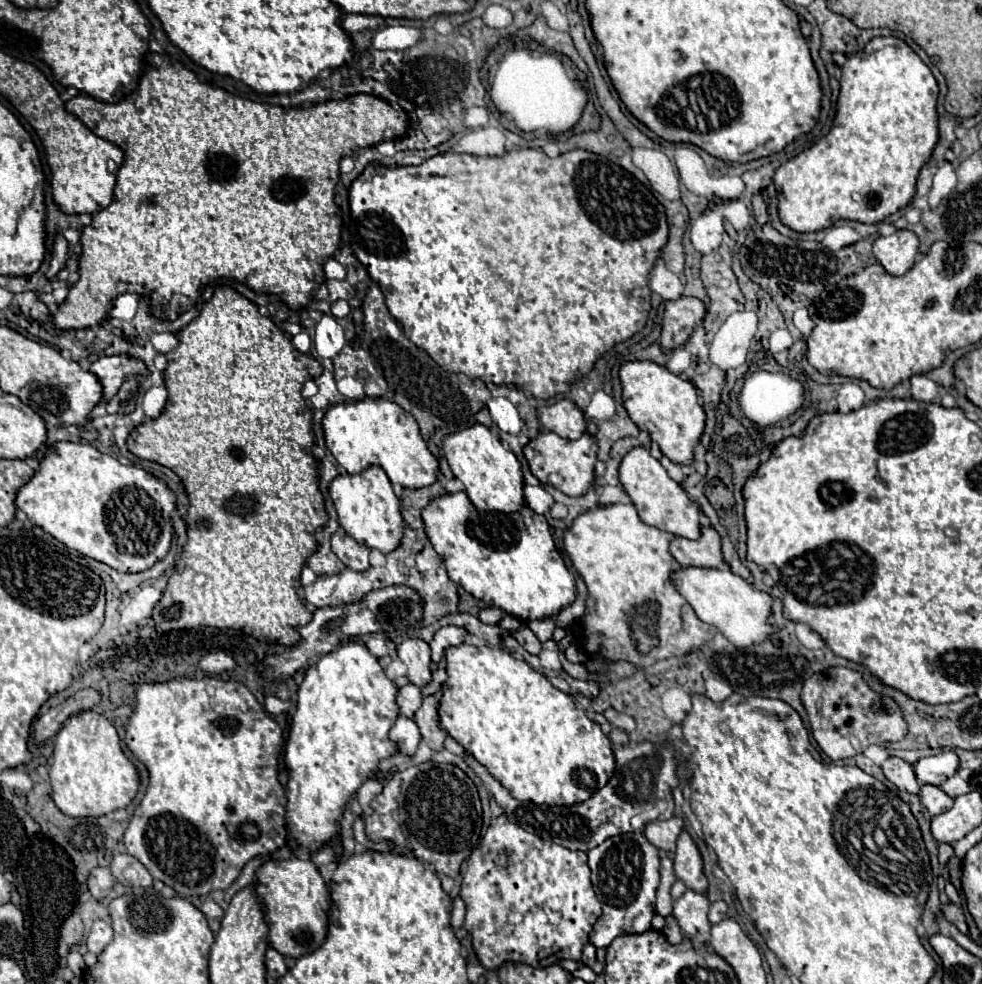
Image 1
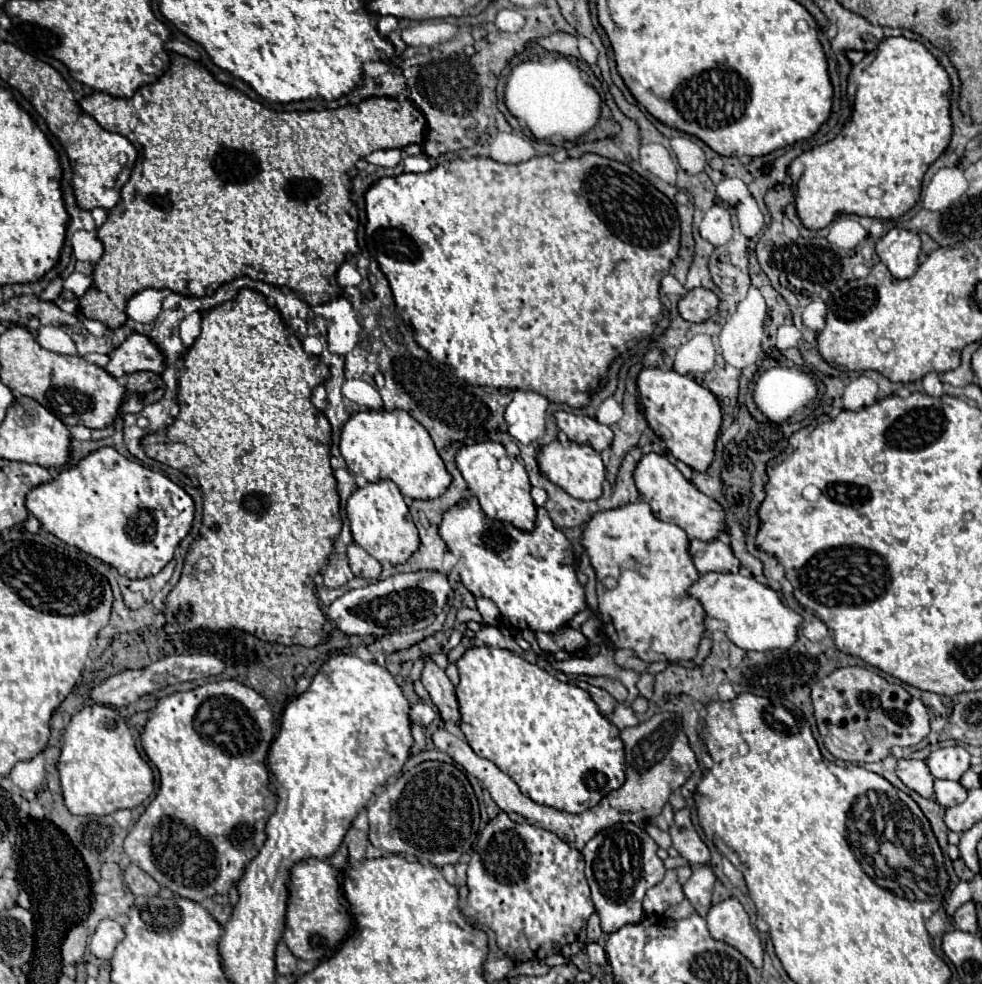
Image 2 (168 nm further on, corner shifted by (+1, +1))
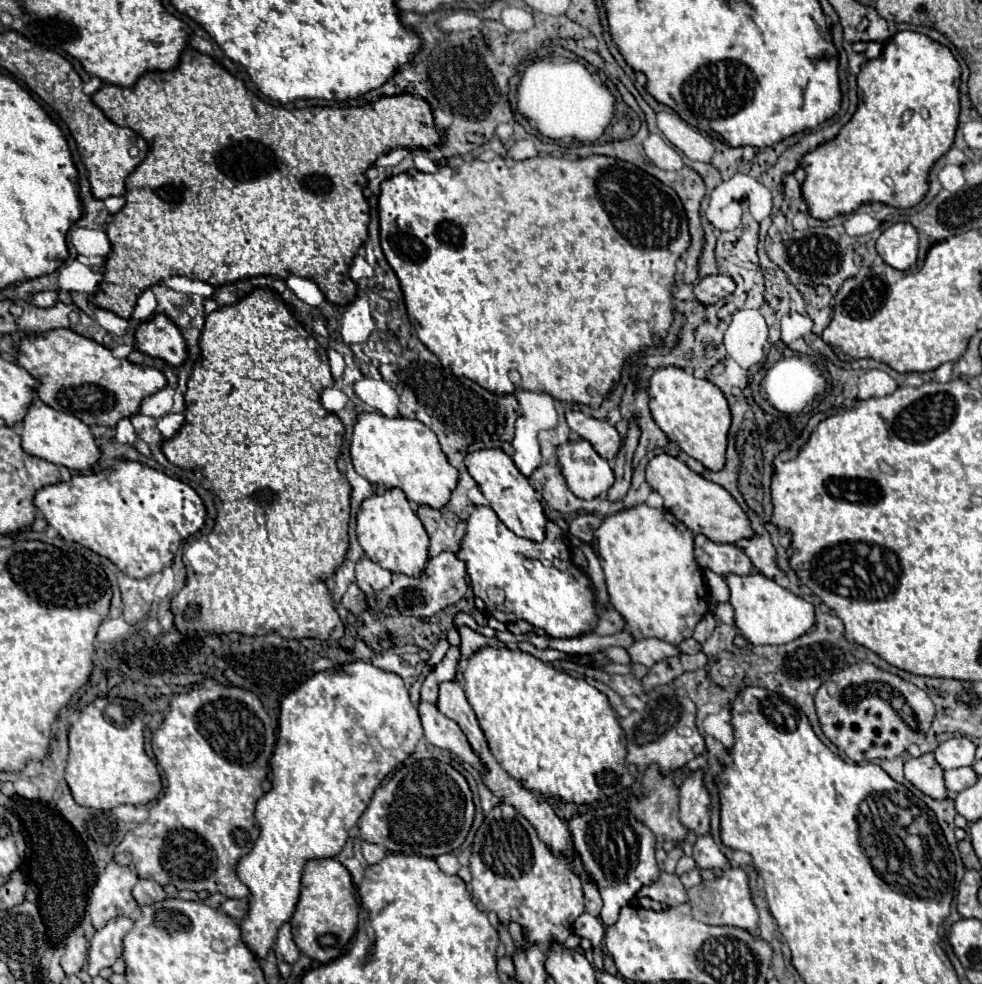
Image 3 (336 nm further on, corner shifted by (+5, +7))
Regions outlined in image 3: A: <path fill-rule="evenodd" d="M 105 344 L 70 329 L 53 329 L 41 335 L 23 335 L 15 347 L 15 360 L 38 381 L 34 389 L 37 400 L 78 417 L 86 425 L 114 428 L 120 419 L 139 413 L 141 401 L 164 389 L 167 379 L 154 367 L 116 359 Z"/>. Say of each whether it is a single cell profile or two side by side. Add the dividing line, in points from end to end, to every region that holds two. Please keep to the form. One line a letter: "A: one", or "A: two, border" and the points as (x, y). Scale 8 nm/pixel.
A: one

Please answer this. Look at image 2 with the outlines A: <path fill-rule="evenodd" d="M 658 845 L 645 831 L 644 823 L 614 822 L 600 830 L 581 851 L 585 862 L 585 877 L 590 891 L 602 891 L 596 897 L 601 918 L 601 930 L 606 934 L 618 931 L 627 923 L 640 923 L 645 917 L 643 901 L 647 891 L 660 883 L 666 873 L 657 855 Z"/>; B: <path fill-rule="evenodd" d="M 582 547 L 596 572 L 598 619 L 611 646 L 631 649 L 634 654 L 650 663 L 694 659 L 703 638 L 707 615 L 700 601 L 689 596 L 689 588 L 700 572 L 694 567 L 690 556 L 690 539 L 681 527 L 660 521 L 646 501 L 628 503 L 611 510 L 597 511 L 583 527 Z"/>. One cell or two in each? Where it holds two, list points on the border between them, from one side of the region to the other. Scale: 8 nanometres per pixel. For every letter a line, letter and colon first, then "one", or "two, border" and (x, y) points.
A: one
B: one

